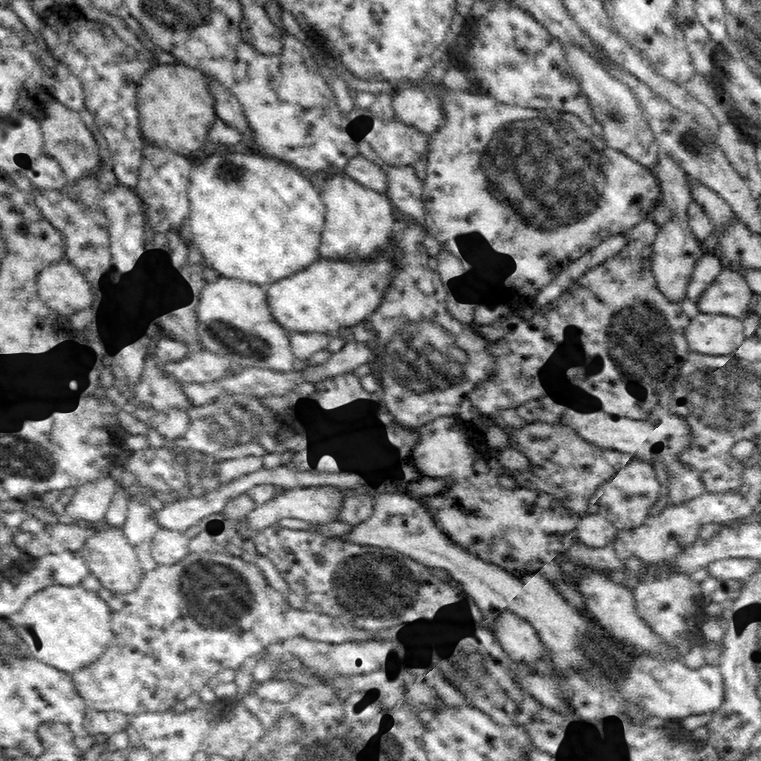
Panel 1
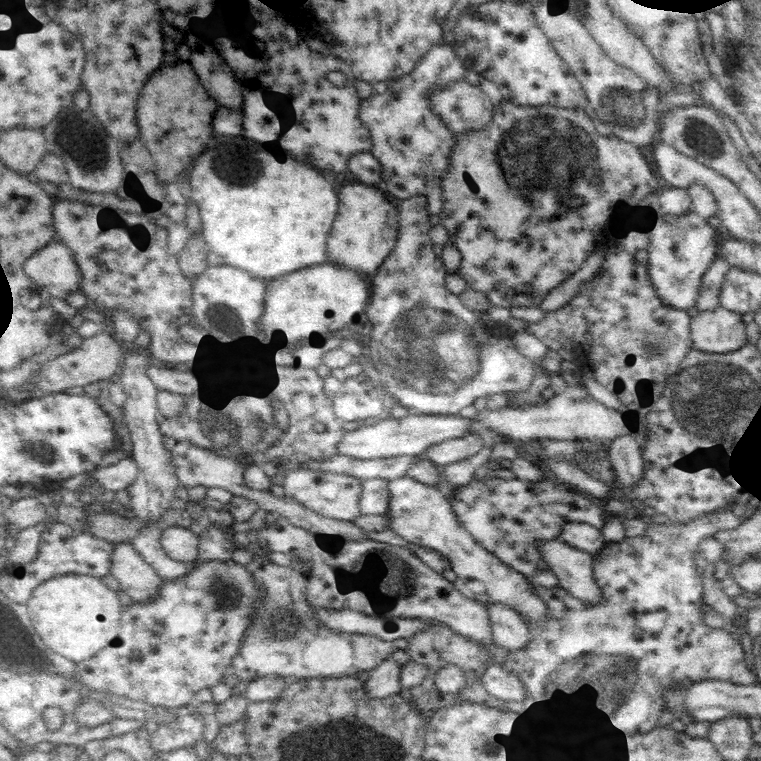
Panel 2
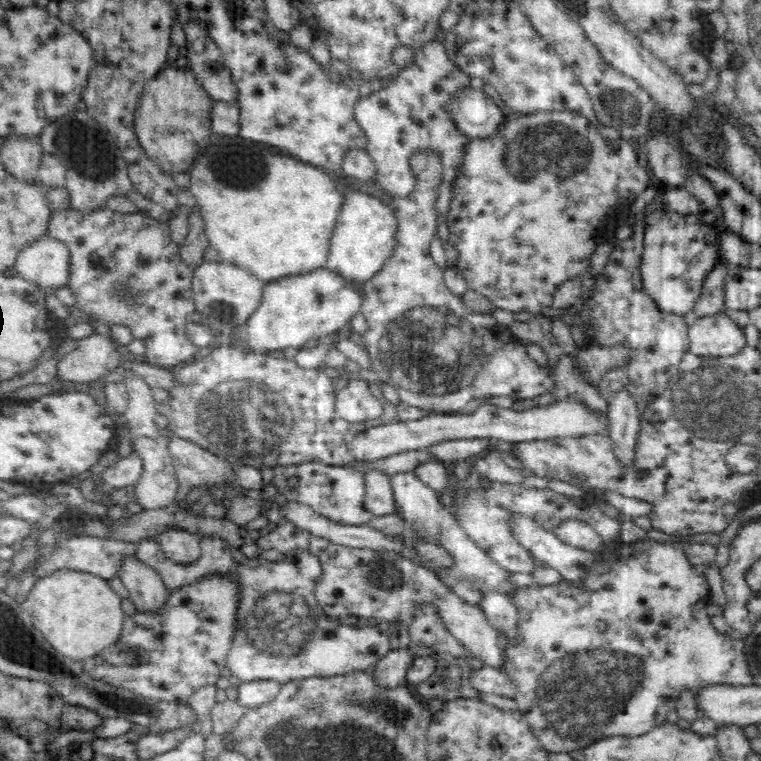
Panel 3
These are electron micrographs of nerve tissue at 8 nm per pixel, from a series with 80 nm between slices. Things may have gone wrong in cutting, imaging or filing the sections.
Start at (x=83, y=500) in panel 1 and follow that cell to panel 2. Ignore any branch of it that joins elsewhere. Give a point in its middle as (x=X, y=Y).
(x=114, y=478)

